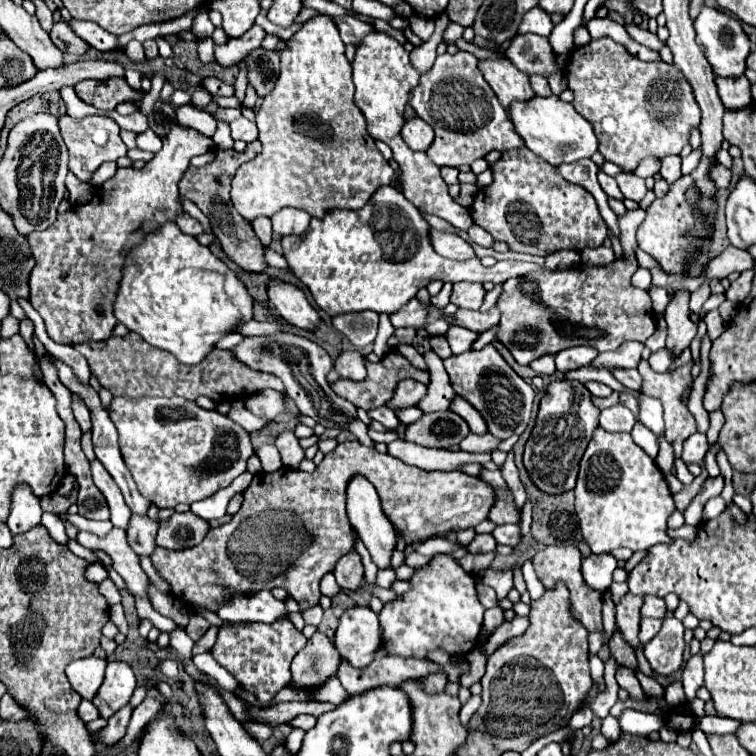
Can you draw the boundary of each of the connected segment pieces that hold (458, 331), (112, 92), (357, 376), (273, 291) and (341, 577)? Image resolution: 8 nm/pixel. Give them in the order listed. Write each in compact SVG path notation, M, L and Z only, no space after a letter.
M449 327L447 331L447 337L453 337L453 353L465 353L471 343L475 341L475 333L473 331L467 331L463 327Z
M123 79L79 81L75 85L75 91L85 103L89 103L101 111L113 111L119 103L129 101L129 99L131 101L135 99L138 102L146 94L146 92L141 94L135 89L131 89Z
M343 351L335 361L335 371L339 373L339 379L363 381L365 379L363 355L359 351Z
M269 279L267 283L267 297L271 307L293 327L313 331L319 325L317 311L309 305L305 293L285 281Z
M351 549L349 553L345 553L337 561L333 575L337 579L337 585L343 591L355 591L355 589L359 589L359 583L363 579L363 563L361 563L359 553L355 549Z

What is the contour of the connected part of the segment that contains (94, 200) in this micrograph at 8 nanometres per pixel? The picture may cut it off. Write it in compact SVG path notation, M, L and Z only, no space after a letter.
M173 125L169 135L163 137L163 149L159 153L155 153L155 157L151 161L145 163L143 169L117 169L115 177L111 177L107 183L103 183L91 197L91 201L83 203L83 205L75 205L73 209L69 209L67 213L63 215L57 215L55 223L51 227L47 227L45 231L33 231L31 235L27 235L27 243L31 247L31 255L35 259L35 267L29 275L29 301L31 305L39 311L39 315L43 317L45 321L45 327L47 327L47 333L49 337L55 341L55 343L61 343L61 345L77 345L77 343L87 343L87 341L105 341L113 335L113 327L117 325L117 319L115 319L115 313L113 313L113 303L115 303L115 295L117 295L117 289L119 289L119 279L121 279L121 273L123 273L123 263L127 259L127 255L131 253L133 247L137 247L139 243L143 243L143 239L149 235L149 233L155 233L161 225L165 225L167 221L175 221L179 215L183 215L183 205L181 205L181 195L179 195L179 181L181 177L185 175L187 167L189 167L189 161L195 157L195 155L203 155L207 151L213 151L213 139L199 133L197 129L191 129L191 127L183 127L183 125Z

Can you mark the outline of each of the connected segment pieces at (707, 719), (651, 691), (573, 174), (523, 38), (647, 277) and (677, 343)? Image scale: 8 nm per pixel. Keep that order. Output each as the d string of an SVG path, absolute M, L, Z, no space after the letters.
M705 715L701 717L699 729L705 733L735 733L739 729L739 721L727 719L727 717L719 717L719 715Z
M639 669L635 671L645 694L651 697L663 698L665 689L652 677L644 675Z
M583 159L583 161L575 161L571 165L557 165L555 169L561 173L563 179L567 179L571 183L577 183L577 185L583 185L595 197L595 201L599 205L599 211L601 211L601 217L605 219L609 229L615 233L615 237L619 237L619 227L617 227L615 213L611 211L611 207L607 203L607 193L601 189L601 185L597 181L599 167L591 159Z
M535 33L517 35L505 55L515 67L519 67L519 71L527 75L549 77L559 73L559 65L555 63L555 53L549 39L543 39Z
M637 269L632 277L632 283L639 289L649 289L651 287L651 271L649 269Z
M685 289L675 291L663 315L667 321L667 347L671 347L675 355L689 347L697 333L697 325L689 317L689 295L691 293Z

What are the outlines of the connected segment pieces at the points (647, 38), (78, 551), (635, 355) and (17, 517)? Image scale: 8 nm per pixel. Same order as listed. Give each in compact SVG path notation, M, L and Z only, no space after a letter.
M625 25L625 29L627 29L627 33L635 39L635 41L639 41L641 45L645 45L645 47L649 47L649 49L653 49L653 51L661 51L661 47L665 47L665 41L661 41L655 33L651 33L651 31L647 31L647 29L641 29L639 25Z
M69 539L67 541L67 545L69 545L69 549L75 553L75 555L79 555L79 557L83 557L83 559L87 559L89 563L95 563L95 561L99 561L99 557L95 557L91 551L87 551L85 547L81 547L77 541L73 541L73 539Z
M627 341L623 343L619 349L615 351L607 351L607 353L599 353L599 357L591 363L593 367L607 367L607 369L631 369L637 367L637 363L641 361L641 353L643 353L645 345L643 343L635 343L635 341Z
M19 485L11 493L11 513L7 517L7 525L13 535L25 533L41 523L41 499L37 495L31 495L31 487Z

